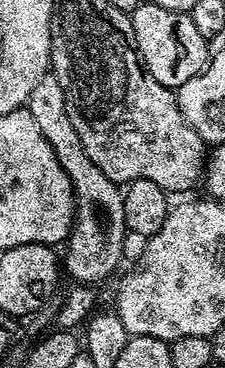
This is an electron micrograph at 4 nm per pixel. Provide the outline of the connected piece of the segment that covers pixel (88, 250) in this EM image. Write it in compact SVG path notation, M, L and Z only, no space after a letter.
M52 71L43 74L39 79L39 83L35 83L35 91L31 91L27 108L31 119L35 119L35 127L39 127L43 139L47 139L47 143L51 143L51 147L61 164L61 169L67 171L67 175L71 179L75 220L73 230L70 231L67 238L69 250L66 251L65 257L63 253L64 272L66 269L77 280L74 282L97 283L93 281L101 281L104 277L109 277L116 271L117 264L120 263L121 256L125 253L127 230L125 227L125 216L123 215L122 190L119 188L118 182L107 179L107 175L103 175L103 171L99 171L99 167L95 167L95 163L91 163L87 151L83 151L83 143L79 139L79 131L75 131L75 127L69 118L63 83L59 83L59 79Z

